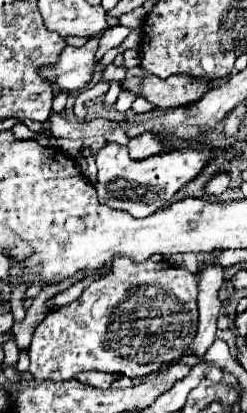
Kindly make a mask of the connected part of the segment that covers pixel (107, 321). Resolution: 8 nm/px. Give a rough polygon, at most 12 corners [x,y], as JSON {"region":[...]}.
{"region":[[116,257],[36,327],[36,381],[128,377],[196,335],[196,275]]}

